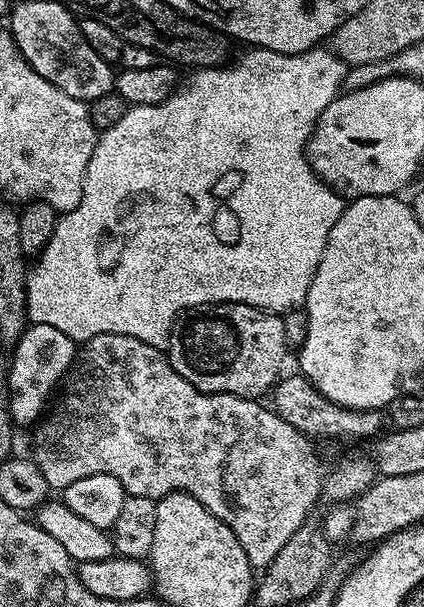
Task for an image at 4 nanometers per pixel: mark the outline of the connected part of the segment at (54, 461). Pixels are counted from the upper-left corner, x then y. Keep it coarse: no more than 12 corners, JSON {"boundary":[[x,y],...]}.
{"boundary":[[127,335],[37,424],[51,489],[196,497],[266,568],[319,506],[307,436]]}

